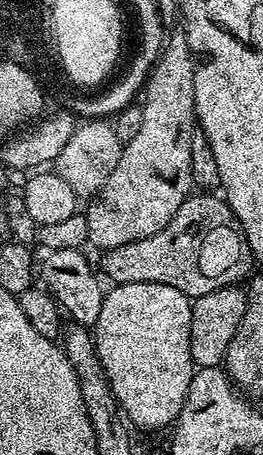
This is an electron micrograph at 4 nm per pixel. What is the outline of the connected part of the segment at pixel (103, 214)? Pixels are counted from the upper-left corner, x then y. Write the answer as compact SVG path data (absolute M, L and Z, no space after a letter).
M176 31L172 38L163 42L162 48L142 86L142 128L139 129L138 135L134 135L134 139L130 139L121 148L120 158L118 159L118 167L114 167L114 171L110 171L110 179L106 179L106 183L99 191L87 202L86 216L88 218L88 239L94 246L111 247L113 245L121 245L122 243L134 243L134 239L146 239L146 235L154 235L158 231L162 231L162 227L166 227L166 223L170 223L170 219L174 219L174 215L178 211L178 207L182 207L182 203L193 192L192 172L190 171L190 147L192 146L192 136L198 131L198 122L196 120L196 108L194 107L194 71L196 70L197 58L190 51L188 40L183 31Z

